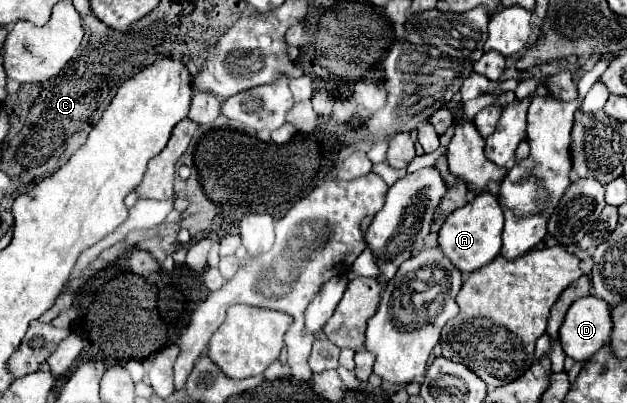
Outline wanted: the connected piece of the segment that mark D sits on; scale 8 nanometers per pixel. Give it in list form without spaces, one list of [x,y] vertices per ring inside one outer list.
[[[585,296],[571,304],[563,320],[559,342],[563,352],[575,362],[589,360],[611,338],[609,304],[595,296]]]

